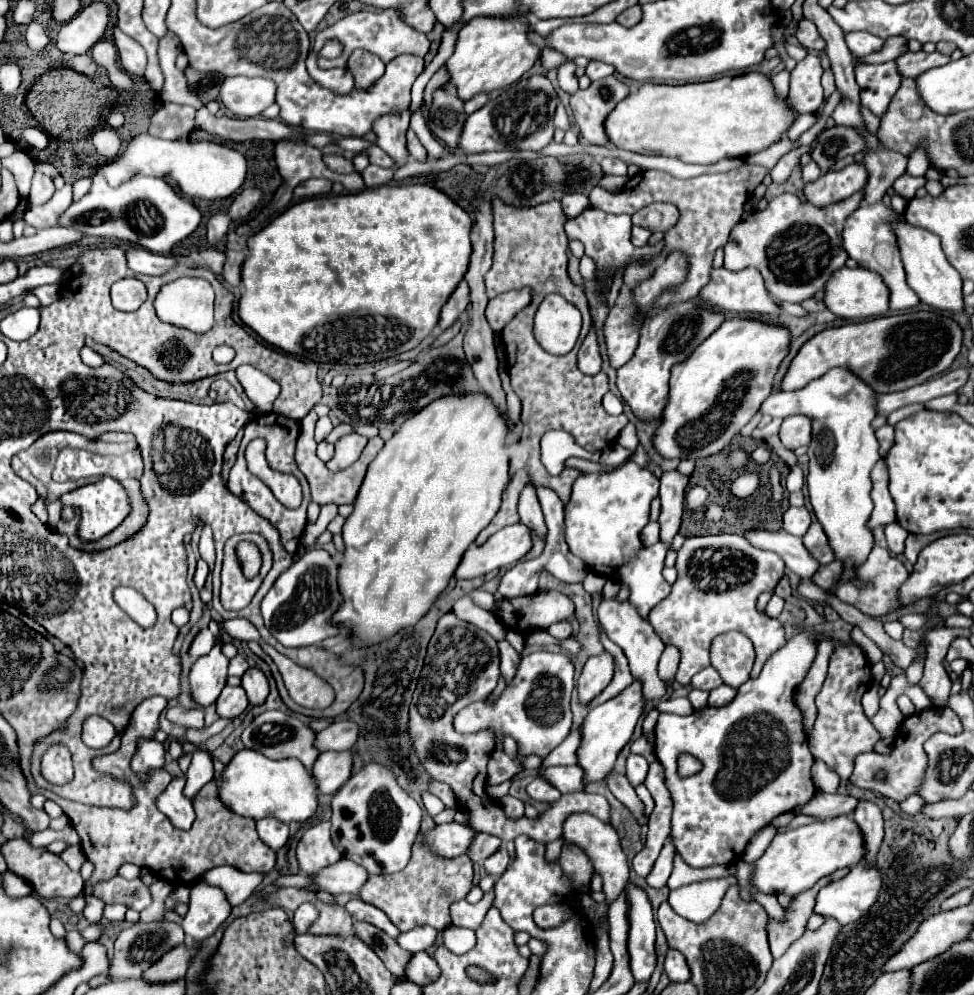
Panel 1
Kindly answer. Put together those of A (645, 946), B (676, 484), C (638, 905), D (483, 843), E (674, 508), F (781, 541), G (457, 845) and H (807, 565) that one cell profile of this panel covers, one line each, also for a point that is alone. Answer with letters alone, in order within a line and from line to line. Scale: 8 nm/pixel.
A C
B E
D
F H
G

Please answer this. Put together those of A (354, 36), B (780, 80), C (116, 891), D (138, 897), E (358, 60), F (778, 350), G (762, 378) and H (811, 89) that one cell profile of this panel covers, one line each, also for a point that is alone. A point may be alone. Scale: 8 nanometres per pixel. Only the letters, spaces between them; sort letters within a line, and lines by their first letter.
A
B
C D
E
F G
H

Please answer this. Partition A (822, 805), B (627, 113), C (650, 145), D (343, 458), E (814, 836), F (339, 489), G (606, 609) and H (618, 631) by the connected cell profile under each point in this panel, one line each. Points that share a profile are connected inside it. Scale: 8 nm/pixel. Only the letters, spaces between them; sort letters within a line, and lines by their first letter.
A
B C
D
E
F
G H

